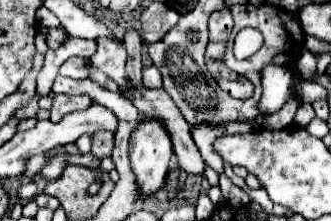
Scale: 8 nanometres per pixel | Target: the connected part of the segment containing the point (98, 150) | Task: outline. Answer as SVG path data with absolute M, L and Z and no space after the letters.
M97 131L97 133L95 133L95 139L93 139L91 153L93 153L97 159L109 157L111 151L113 151L113 141L115 141L115 133L113 133L113 131Z

